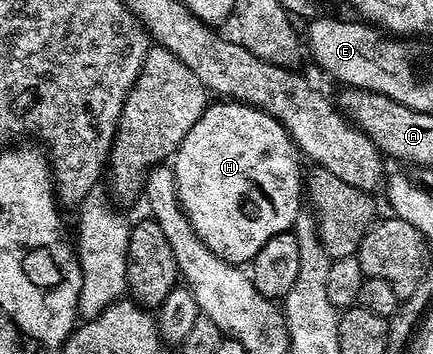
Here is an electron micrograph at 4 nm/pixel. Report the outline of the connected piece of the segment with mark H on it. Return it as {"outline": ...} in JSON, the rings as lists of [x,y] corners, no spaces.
{"outline":[[[217,100],[214,103],[214,106],[213,103],[206,105],[203,116],[197,121],[195,128],[191,128],[191,132],[187,132],[187,136],[183,136],[183,144],[171,159],[175,184],[177,185],[177,195],[181,201],[182,210],[189,217],[189,223],[193,226],[193,231],[203,240],[203,244],[207,244],[207,248],[211,248],[211,252],[215,252],[215,256],[234,264],[249,264],[252,263],[254,256],[259,252],[259,248],[263,248],[263,244],[267,244],[267,240],[271,240],[271,236],[279,236],[292,231],[294,220],[297,219],[298,214],[302,213],[303,166],[301,170],[300,164],[297,163],[299,151],[293,145],[293,141],[289,139],[288,132],[274,118],[267,116],[262,110],[255,109],[254,106],[245,106],[241,102]]]}

